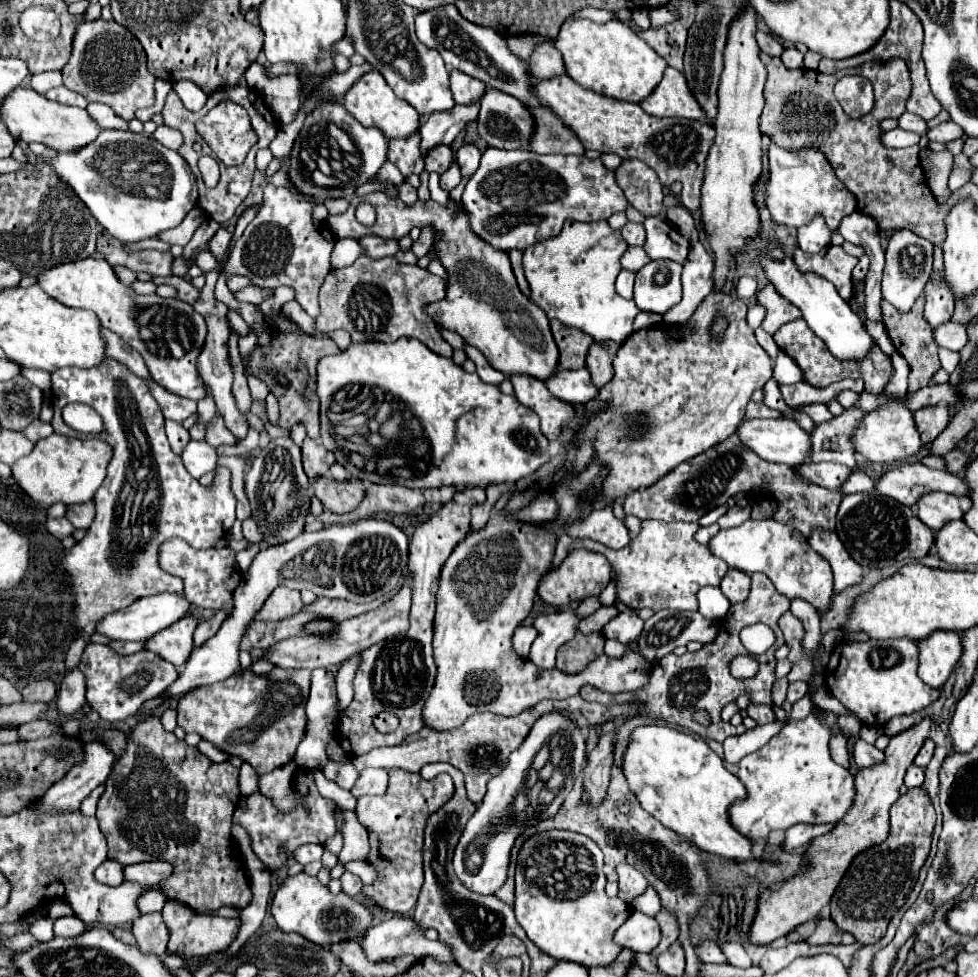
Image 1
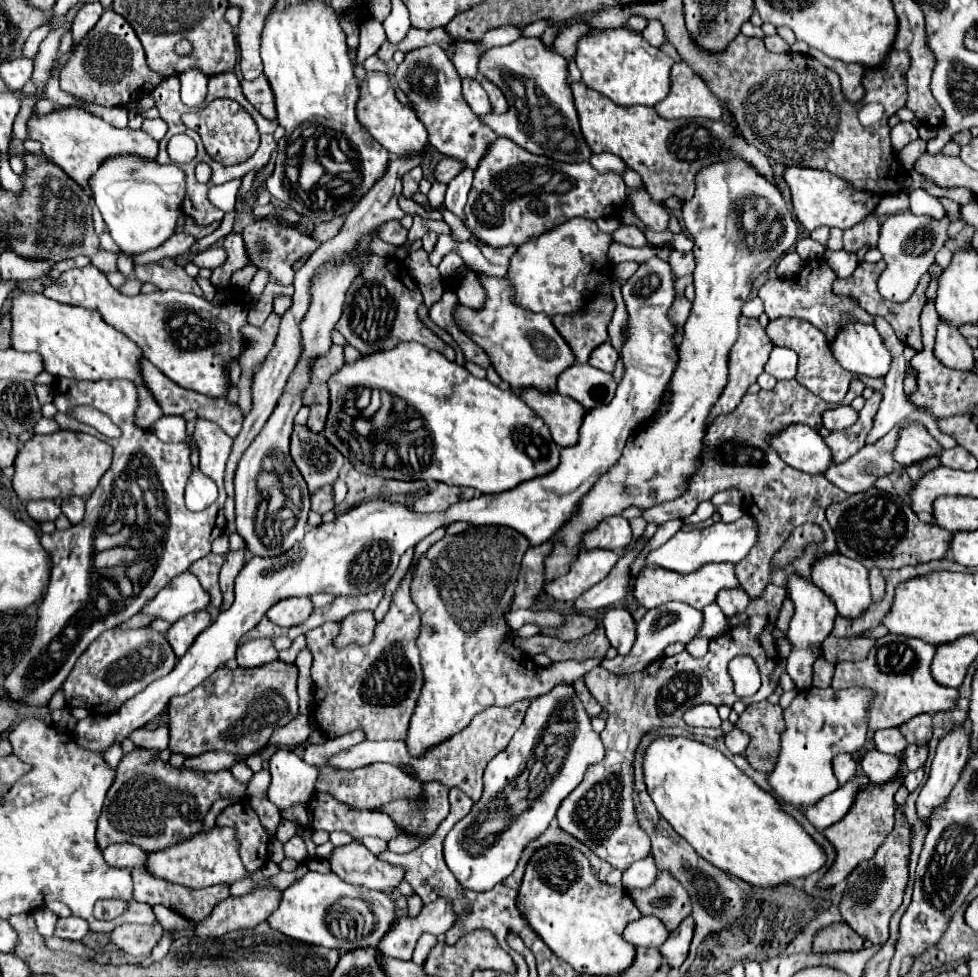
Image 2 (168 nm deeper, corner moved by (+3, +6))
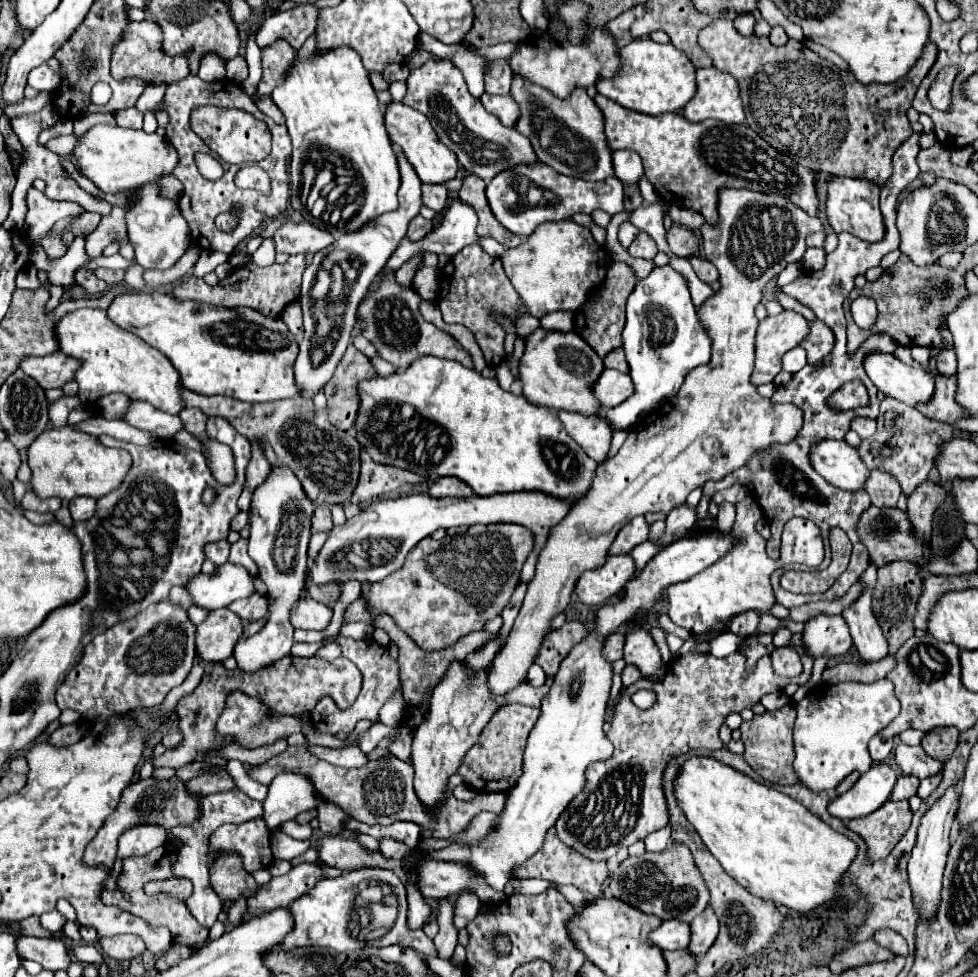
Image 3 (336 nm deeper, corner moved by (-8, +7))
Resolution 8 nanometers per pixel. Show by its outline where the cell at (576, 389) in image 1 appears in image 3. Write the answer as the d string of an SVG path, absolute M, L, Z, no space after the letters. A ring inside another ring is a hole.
M603 370L593 392L599 398L603 410L607 410L607 408L619 406L623 400L627 400L627 396L631 396L631 392L635 392L635 386L631 384L629 374L623 374L619 370Z

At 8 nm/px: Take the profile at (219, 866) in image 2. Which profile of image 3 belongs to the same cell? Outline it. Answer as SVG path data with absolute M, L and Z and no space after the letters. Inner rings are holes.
M229 854L229 856L219 856L211 864L211 870L209 870L211 886L221 900L235 902L239 896L249 896L259 888L253 876L245 872L239 862L241 862L239 856Z

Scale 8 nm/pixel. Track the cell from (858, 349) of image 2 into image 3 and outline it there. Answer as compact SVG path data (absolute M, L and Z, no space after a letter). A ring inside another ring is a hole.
M871 354L865 360L865 372L885 394L907 406L927 404L935 390L935 376L921 368L911 368L891 354Z

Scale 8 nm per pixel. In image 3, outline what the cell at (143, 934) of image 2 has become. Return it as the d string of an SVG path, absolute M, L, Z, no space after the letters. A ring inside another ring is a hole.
M135 934L99 938L99 946L113 960L133 960L145 952L143 940L139 940L139 936L135 936Z

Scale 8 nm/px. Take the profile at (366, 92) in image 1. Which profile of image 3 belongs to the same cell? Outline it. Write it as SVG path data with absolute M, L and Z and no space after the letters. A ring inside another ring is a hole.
M391 102L385 110L385 128L389 132L389 138L405 152L407 160L411 162L423 184L445 184L457 176L459 170L457 156L445 144L439 142L427 116L413 108L407 108L405 104Z

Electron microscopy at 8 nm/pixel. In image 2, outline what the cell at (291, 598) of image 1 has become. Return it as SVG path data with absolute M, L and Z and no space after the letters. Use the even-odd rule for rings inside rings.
M290 597L272 605L266 617L276 625L292 627L292 625L300 625L302 621L306 621L310 613L312 613L312 601L308 597L298 597L298 599Z

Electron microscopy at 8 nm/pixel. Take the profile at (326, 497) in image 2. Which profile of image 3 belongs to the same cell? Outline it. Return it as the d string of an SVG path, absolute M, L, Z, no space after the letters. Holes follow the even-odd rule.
M315 506L313 512L313 520L311 520L311 532L331 532L333 522L331 522L331 512L329 506Z

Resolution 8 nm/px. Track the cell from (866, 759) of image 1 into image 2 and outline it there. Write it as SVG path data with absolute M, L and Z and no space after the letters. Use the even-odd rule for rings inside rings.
M870 749L864 753L862 761L860 761L864 773L868 775L868 779L872 783L886 783L890 781L892 777L896 777L896 773L900 771L900 761L896 755L888 755L888 753L882 753L878 749Z

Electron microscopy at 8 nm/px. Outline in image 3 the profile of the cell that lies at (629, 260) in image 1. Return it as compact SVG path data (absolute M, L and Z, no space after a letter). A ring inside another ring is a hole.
M623 222L619 226L619 242L623 244L623 248L629 248L629 244L635 240L637 234L639 234L639 228L635 228L631 222Z

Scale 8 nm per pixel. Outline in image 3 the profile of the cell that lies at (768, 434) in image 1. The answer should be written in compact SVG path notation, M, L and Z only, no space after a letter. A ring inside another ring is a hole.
M823 440L811 448L809 458L815 470L829 484L847 492L863 490L863 484L867 482L867 476L871 472L859 458L857 450L851 448L847 442Z

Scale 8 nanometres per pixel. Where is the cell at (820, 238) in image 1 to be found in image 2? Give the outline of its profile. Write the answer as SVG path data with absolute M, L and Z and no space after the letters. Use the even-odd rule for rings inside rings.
M802 237L802 239L796 243L796 251L798 251L798 255L800 255L804 261L810 261L810 259L822 259L826 247L820 245L818 241L814 241L812 237Z

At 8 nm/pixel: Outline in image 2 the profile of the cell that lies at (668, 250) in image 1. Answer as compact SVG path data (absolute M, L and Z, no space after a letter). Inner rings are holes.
M670 249L668 261L670 261L672 271L674 271L678 277L682 277L682 275L692 275L692 273L694 273L694 255L692 255L690 251L688 251L688 253L682 253L682 251Z

